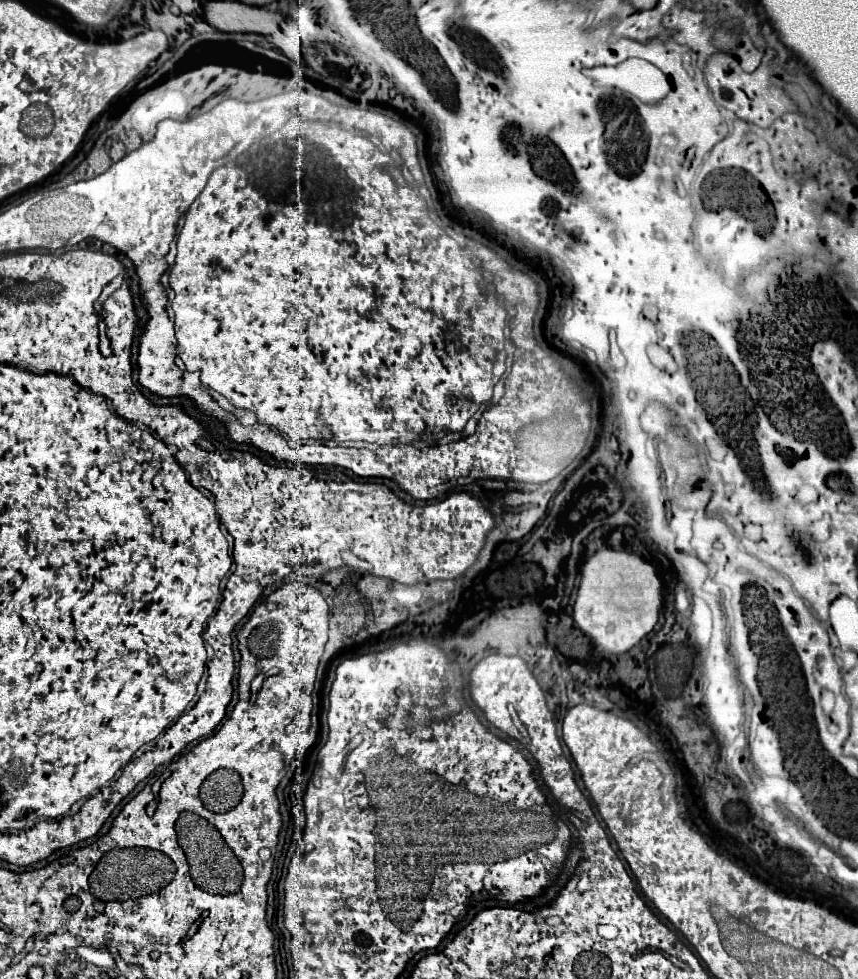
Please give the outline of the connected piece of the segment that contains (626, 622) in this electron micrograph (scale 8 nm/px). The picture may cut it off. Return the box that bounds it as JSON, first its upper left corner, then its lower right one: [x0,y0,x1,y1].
[573,548,661,654]

